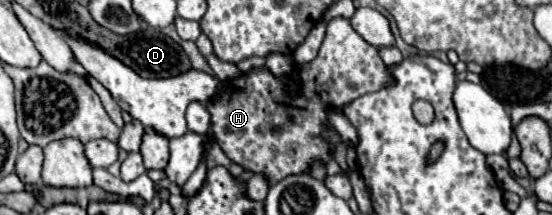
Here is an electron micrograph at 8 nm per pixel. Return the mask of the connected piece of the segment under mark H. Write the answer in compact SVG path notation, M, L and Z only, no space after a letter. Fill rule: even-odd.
M337 17L327 25L327 33L321 43L319 55L309 65L295 67L293 81L299 85L297 95L287 91L287 81L273 77L267 69L253 69L249 75L241 75L237 79L227 81L223 93L215 95L213 99L209 99L205 103L211 113L213 135L215 135L217 143L221 145L221 149L225 151L225 155L249 171L265 173L269 177L271 185L285 179L287 175L309 171L309 165L317 159L327 163L333 155L331 155L329 145L321 139L321 131L323 131L323 127L327 127L325 109L327 107L341 109L343 105L351 103L359 95L365 95L365 93L381 89L383 85L389 85L391 77L389 77L377 49L373 45L365 43L365 39L361 39L361 35L357 35L357 31L353 31L349 19Z

